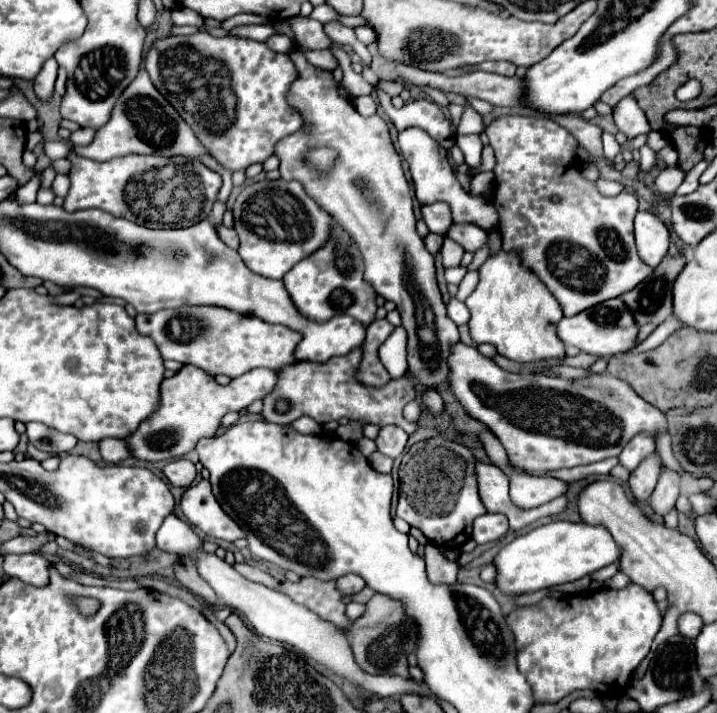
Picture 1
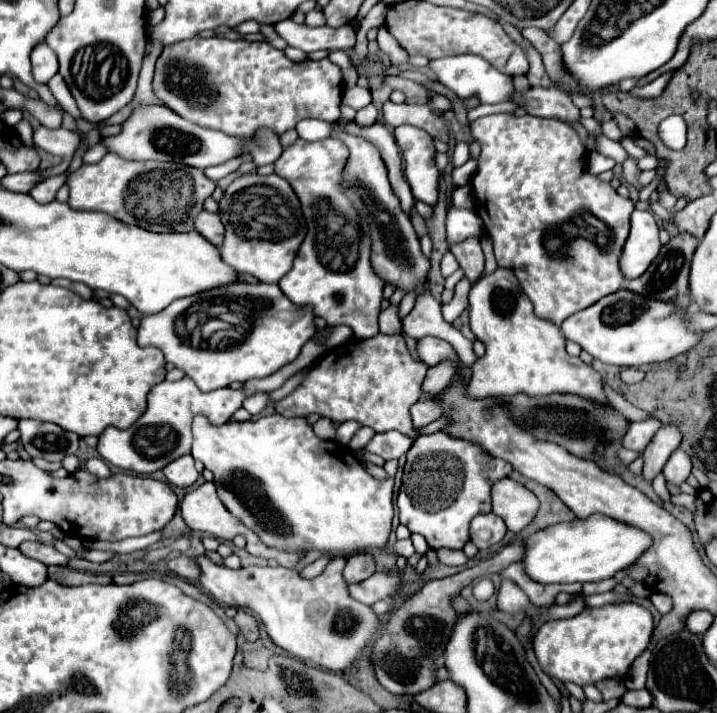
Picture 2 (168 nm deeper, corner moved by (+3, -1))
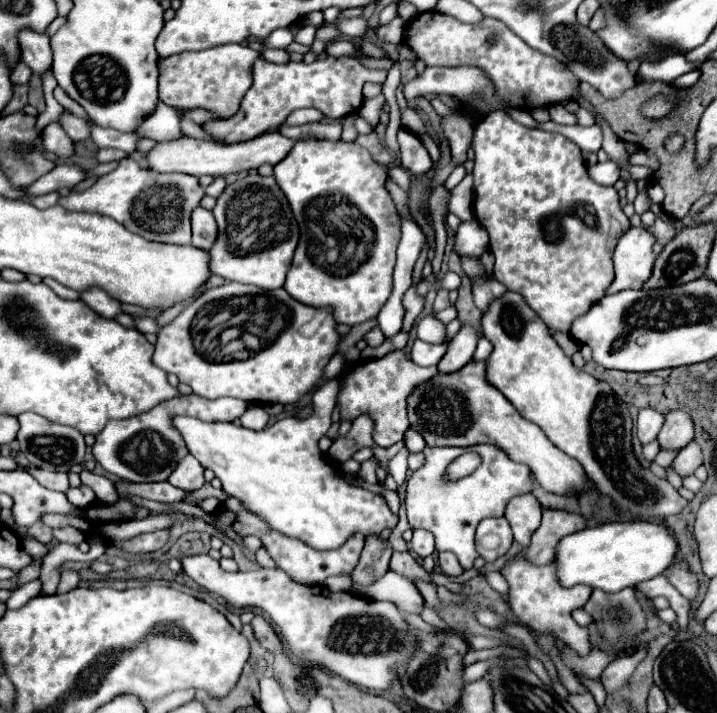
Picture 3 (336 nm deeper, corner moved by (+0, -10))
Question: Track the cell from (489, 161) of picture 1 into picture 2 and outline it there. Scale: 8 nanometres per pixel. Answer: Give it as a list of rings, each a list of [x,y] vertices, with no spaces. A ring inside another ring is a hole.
[[[469,159],[465,165],[461,165],[459,169],[457,169],[457,187],[461,187],[461,185],[467,185],[469,181],[471,181],[471,177],[473,177],[473,173],[477,171],[477,159]]]

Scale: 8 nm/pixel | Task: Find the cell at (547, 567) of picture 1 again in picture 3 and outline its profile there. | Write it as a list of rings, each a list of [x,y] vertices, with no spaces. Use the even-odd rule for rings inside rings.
[[[628,520],[606,522],[600,526],[588,526],[560,540],[556,548],[558,580],[570,588],[576,584],[588,584],[604,592],[620,592],[628,586],[636,586],[668,570],[678,554],[678,540],[664,522]]]

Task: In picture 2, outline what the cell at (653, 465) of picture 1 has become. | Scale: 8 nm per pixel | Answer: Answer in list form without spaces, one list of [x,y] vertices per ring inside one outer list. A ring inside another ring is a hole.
[[[663,425],[655,433],[655,437],[647,445],[647,449],[643,451],[645,463],[643,463],[641,477],[647,479],[647,481],[653,481],[663,471],[663,465],[667,463],[671,453],[679,447],[679,443],[681,443],[679,429],[675,425]]]

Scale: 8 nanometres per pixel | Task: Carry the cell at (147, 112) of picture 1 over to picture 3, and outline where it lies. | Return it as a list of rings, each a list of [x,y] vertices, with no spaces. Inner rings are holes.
[[[280,132],[264,134],[264,136],[248,140],[248,142],[226,144],[226,146],[186,136],[186,138],[174,140],[174,142],[160,142],[154,150],[148,152],[148,162],[150,162],[150,170],[156,170],[156,172],[182,172],[182,174],[192,174],[196,178],[200,178],[202,174],[228,176],[232,172],[258,168],[262,162],[268,162],[274,166],[286,158],[292,144],[294,144],[294,140],[284,138]]]

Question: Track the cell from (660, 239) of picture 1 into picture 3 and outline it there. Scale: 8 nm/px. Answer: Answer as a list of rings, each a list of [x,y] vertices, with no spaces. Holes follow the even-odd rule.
[[[630,228],[618,240],[614,250],[614,272],[616,278],[608,288],[608,294],[616,294],[620,290],[642,288],[644,282],[652,274],[654,266],[654,236],[644,228]]]

